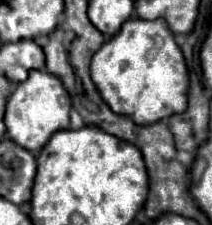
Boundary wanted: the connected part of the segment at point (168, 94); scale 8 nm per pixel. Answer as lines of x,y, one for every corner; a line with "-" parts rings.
129,19
91,59
91,79
111,111
129,115
137,125
151,125
187,109
189,75
181,49
163,19

